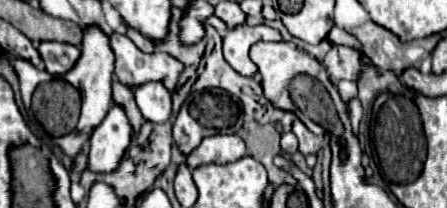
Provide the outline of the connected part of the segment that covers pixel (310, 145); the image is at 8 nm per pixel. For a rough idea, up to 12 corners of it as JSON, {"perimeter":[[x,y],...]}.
{"perimeter":[[300,120],[292,132],[298,136],[300,154],[316,154],[320,138],[314,136]]}

